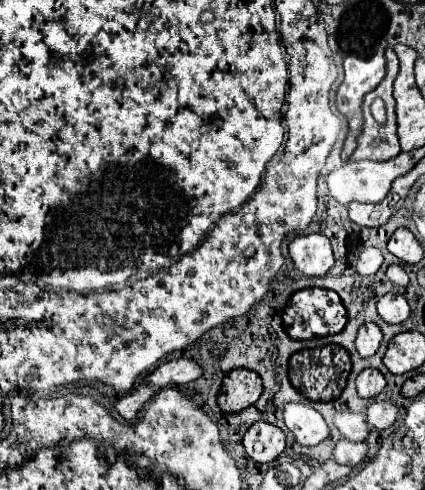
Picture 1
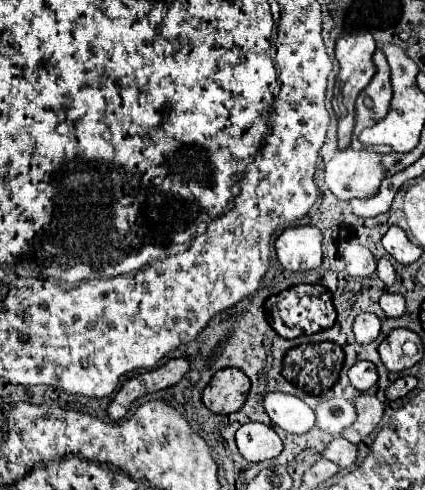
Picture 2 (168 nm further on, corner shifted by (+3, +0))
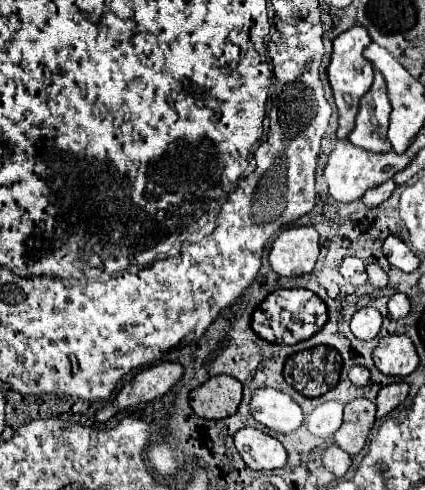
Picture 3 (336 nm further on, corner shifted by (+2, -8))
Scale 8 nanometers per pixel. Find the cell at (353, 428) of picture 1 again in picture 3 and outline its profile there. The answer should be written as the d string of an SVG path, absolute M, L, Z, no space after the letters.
M324 402L320 406L316 406L308 416L306 416L306 426L308 430L318 436L318 438L332 438L334 432L340 428L342 424L342 410L344 404L342 402Z

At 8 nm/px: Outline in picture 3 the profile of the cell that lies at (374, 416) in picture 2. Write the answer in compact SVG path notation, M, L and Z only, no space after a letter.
M356 398L346 404L344 422L334 434L334 442L350 456L356 456L364 448L374 422L376 422L376 404L366 398Z

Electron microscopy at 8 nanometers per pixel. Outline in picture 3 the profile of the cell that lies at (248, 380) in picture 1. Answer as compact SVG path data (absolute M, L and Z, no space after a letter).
M214 376L190 394L192 410L206 420L218 420L238 412L242 384L232 376Z

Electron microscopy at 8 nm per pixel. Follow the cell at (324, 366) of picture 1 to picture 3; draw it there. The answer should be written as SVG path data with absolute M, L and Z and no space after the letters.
M316 346L290 356L284 364L284 380L308 398L322 396L338 384L338 356L330 346Z

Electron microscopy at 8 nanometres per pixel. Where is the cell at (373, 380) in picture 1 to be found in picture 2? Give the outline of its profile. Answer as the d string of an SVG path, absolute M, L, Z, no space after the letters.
M361 360L361 362L355 362L351 368L349 368L349 380L351 384L365 392L369 390L371 386L377 384L377 370L375 370L375 364L373 362L367 362L367 360Z

